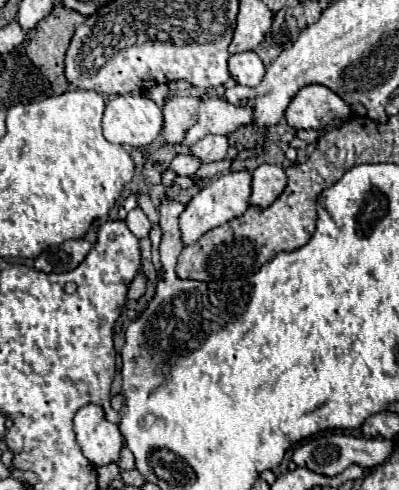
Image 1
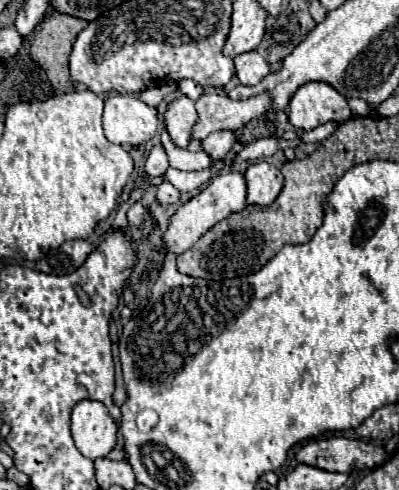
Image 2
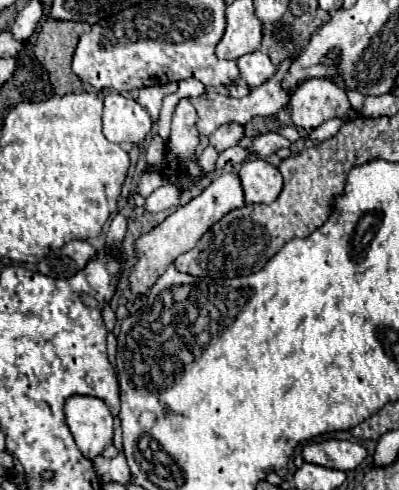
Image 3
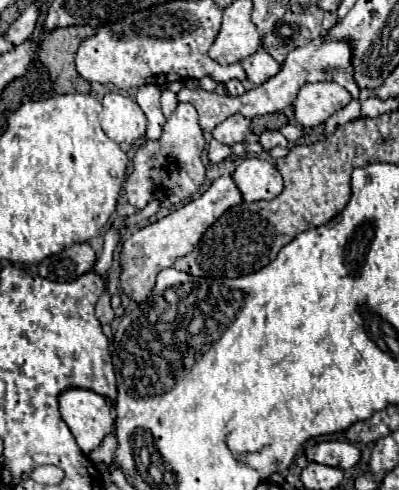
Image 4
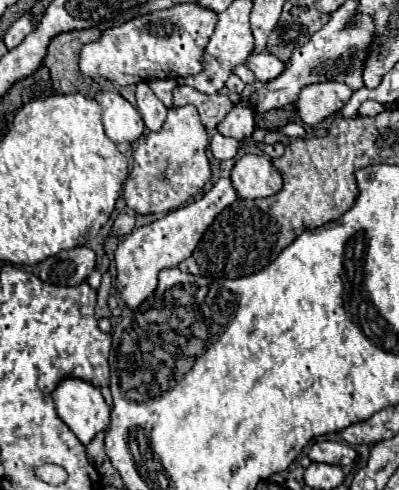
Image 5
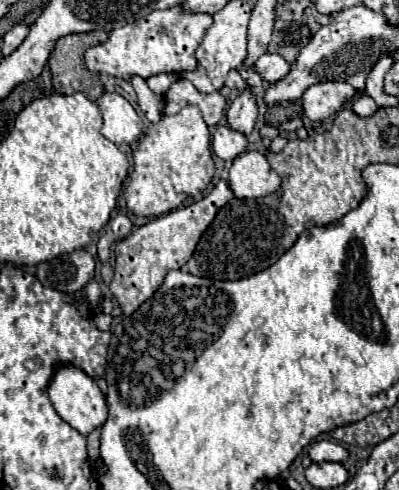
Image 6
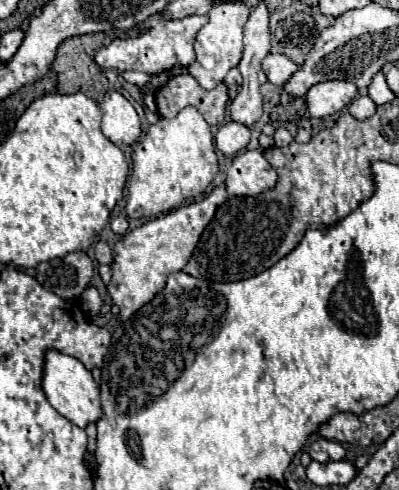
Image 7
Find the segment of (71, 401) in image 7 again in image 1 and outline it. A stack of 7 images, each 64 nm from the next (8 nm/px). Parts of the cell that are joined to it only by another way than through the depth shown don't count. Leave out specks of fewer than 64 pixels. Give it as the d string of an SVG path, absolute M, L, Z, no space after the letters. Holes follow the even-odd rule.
M84 406L74 418L76 440L84 456L94 466L116 464L124 446L124 436L116 424L104 420L100 406Z

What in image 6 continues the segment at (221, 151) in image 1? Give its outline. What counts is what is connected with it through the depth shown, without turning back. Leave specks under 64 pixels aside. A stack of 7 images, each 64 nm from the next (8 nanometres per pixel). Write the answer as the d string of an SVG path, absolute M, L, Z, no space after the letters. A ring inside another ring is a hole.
M246 90L230 104L230 108L226 112L226 126L234 132L250 136L250 132L254 130L254 124L256 124L256 116L258 116L256 102L254 102L252 94Z

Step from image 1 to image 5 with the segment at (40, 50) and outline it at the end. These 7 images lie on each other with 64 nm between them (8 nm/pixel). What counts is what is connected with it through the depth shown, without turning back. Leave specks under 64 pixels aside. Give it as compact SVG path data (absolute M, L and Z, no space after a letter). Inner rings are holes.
M98 28L70 30L70 32L62 32L52 38L52 42L48 44L44 64L50 70L50 78L58 94L80 92L92 98L98 92L98 84L92 78L82 76L78 70L80 48L98 38L100 38Z

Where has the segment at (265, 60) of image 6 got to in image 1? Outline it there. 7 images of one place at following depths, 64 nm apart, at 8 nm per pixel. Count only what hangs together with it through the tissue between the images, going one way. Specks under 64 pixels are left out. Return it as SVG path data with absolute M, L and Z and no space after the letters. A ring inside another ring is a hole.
M254 52L232 54L228 60L230 76L242 86L256 86L264 78L264 64Z

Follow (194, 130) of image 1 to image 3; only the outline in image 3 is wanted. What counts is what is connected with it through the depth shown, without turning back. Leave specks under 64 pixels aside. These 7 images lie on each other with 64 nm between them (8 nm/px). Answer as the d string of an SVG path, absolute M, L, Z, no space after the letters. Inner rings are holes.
M284 60L278 66L278 72L270 80L266 80L262 86L250 90L250 94L244 96L244 98L232 98L232 96L224 96L224 94L218 94L218 92L204 92L202 96L192 98L194 108L200 108L200 120L198 120L200 136L210 136L216 128L220 128L224 124L230 124L230 122L236 122L236 124L244 126L254 116L274 116L276 112L280 112L292 96L292 92L284 92L282 86L280 86L280 80L282 80L284 72L288 70L288 64L290 64L290 60Z

